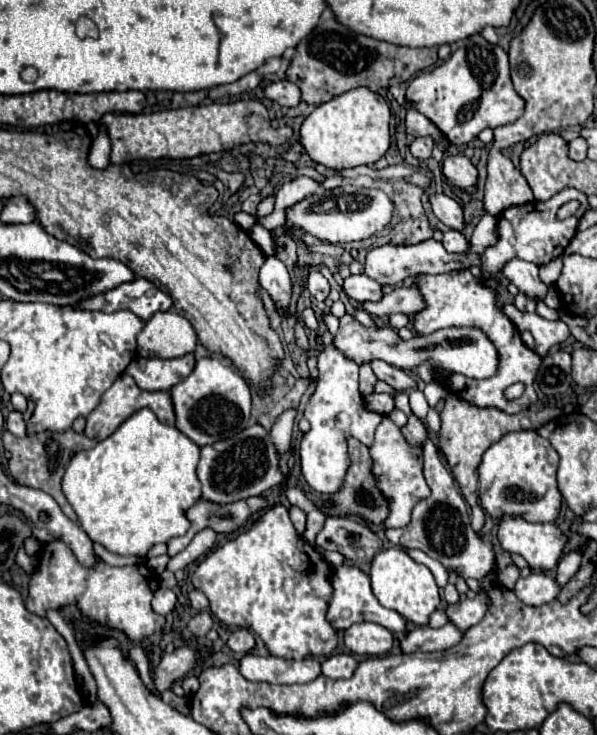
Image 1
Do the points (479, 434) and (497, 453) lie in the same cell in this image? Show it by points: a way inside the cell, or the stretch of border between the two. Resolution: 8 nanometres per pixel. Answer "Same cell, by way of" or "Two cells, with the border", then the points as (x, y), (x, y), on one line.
Two cells, with the border (487, 517), (483, 508), (479, 505), (479, 493), (477, 493), (479, 488), (477, 469), (482, 461), (484, 452), (508, 432), (527, 429), (538, 431)

